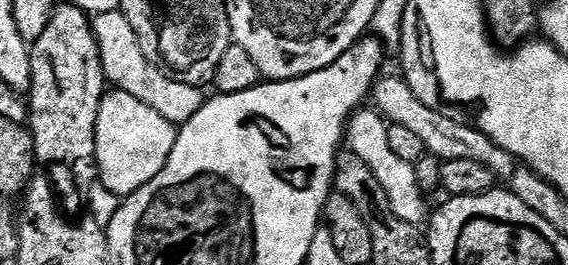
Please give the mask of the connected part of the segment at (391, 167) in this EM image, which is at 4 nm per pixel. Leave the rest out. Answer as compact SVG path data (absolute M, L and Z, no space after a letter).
M361 107L348 119L346 145L354 155L358 155L358 159L362 159L362 163L366 163L366 167L370 167L370 171L374 171L374 179L382 183L382 191L386 191L388 208L392 210L392 213L398 215L398 219L420 227L430 217L427 201L429 198L415 181L414 165L394 155L388 138L388 126L389 122L375 108Z

